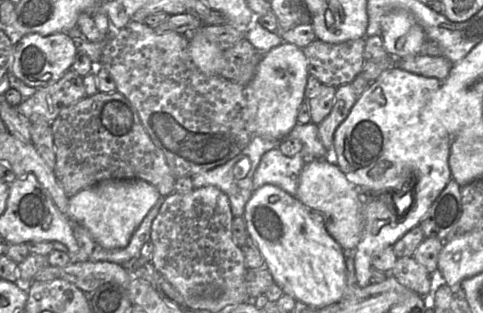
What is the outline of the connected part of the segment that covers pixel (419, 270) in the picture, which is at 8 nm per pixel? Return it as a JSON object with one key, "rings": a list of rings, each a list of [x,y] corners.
{"rings":[[[401,257],[395,263],[390,275],[403,286],[421,297],[430,297],[432,286],[430,274],[414,257]]]}

